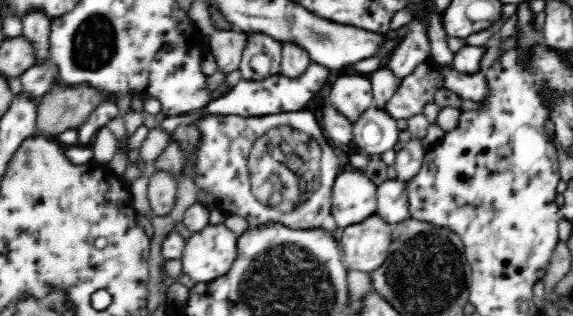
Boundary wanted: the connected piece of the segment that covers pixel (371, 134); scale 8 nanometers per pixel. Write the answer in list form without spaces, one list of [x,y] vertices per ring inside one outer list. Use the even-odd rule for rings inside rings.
[[[371,107],[352,127],[354,150],[369,156],[396,149],[401,144],[399,141],[400,130],[396,120],[386,111],[378,111]]]

